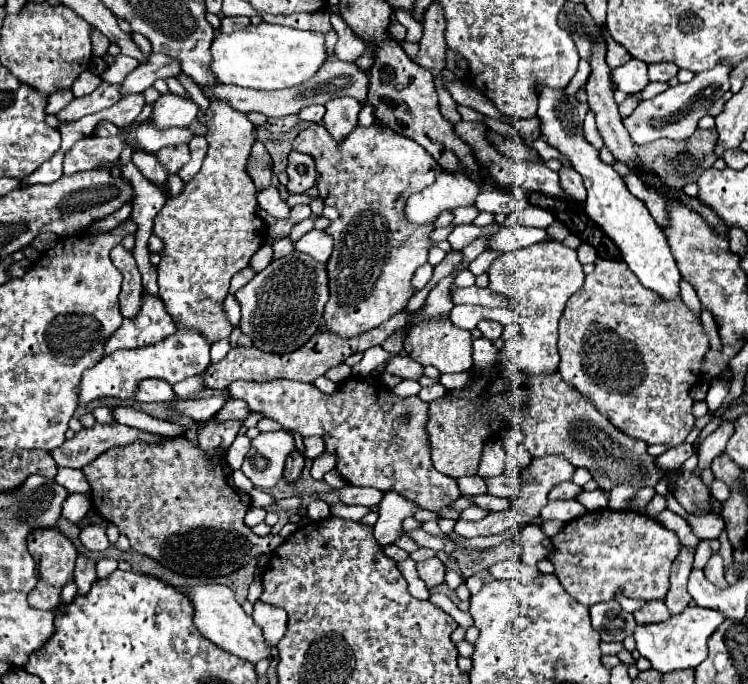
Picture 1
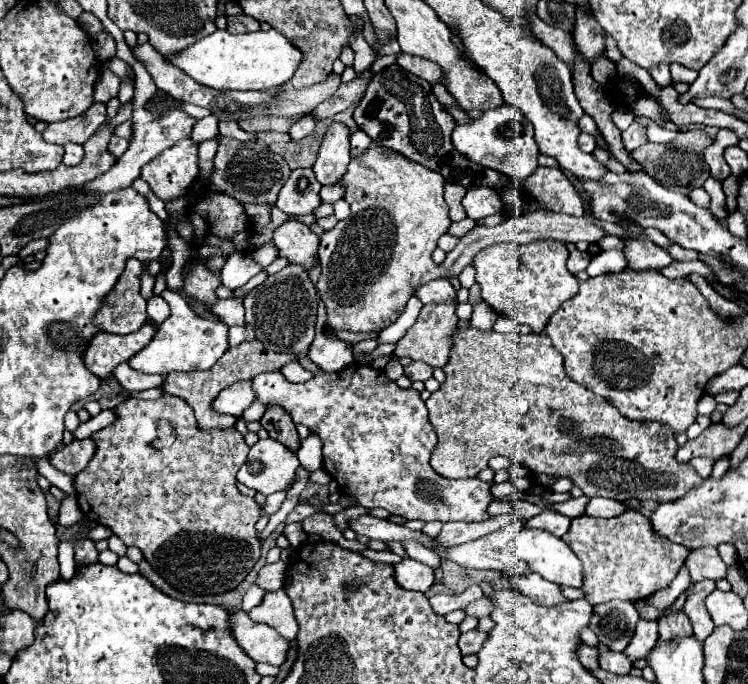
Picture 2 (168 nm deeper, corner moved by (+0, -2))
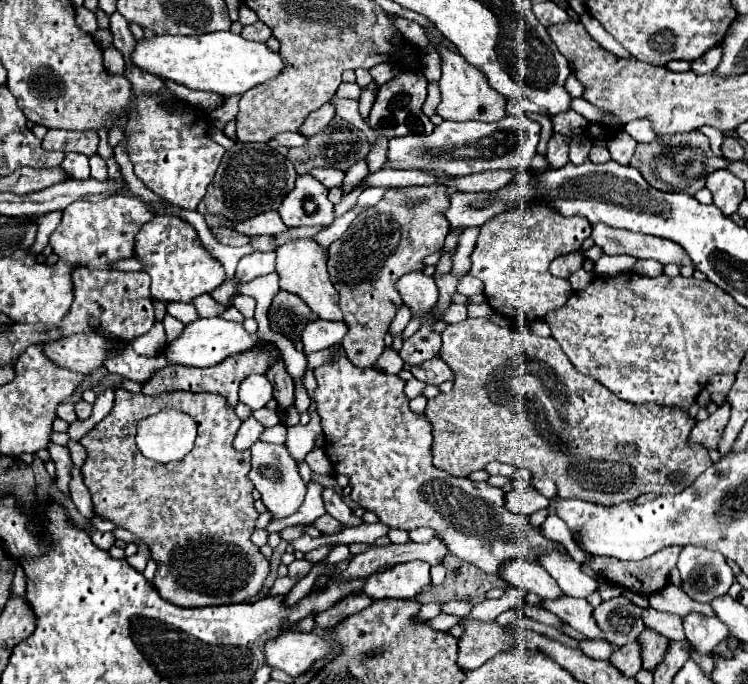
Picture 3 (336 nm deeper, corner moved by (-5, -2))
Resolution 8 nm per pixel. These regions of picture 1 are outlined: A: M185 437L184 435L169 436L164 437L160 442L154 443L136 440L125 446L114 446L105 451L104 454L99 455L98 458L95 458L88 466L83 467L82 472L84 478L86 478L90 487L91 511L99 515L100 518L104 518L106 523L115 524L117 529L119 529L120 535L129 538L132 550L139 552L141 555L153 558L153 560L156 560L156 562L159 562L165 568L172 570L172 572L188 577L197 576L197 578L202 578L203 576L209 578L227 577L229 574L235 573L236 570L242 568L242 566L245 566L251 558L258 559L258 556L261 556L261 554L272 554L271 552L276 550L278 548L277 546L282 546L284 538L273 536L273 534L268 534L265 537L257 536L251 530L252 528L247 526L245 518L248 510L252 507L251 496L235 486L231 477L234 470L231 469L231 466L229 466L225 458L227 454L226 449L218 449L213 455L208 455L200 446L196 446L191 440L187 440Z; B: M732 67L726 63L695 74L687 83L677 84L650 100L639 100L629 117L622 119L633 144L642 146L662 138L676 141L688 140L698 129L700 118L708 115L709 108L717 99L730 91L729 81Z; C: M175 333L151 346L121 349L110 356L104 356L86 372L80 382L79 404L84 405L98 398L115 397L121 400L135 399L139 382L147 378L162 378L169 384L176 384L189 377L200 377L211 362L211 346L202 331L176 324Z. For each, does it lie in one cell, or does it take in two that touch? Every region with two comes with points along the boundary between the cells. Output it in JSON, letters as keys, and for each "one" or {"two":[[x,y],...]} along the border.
{"A":"one","B":"one","C":"one"}

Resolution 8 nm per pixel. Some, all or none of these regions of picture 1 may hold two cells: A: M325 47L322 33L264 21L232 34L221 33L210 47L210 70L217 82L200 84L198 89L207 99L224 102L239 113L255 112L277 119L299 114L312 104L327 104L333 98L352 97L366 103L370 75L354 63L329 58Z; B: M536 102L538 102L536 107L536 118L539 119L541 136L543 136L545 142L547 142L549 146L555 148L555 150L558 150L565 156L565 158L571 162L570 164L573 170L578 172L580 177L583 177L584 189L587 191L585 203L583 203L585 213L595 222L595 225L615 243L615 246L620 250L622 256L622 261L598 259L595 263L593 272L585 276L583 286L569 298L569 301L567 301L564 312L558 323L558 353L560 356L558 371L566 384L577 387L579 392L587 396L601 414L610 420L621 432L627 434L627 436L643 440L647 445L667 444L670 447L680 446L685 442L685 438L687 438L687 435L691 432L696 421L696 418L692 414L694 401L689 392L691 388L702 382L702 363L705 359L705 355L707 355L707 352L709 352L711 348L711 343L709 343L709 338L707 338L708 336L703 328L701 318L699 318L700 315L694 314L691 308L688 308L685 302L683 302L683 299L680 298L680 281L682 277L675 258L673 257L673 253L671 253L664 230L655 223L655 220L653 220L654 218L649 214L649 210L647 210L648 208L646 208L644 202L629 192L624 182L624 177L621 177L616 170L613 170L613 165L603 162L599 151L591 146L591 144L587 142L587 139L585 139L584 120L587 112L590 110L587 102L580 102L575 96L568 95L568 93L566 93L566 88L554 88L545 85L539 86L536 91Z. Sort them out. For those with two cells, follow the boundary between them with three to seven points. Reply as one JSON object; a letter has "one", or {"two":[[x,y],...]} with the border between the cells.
{"A":{"two":[[329,58],[305,81],[279,89],[247,88],[241,85],[217,82]]},"B":{"two":[[622,261],[649,289],[653,289],[666,298],[679,297]]}}

